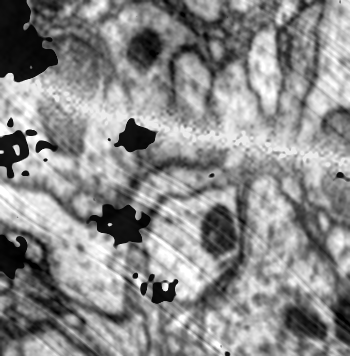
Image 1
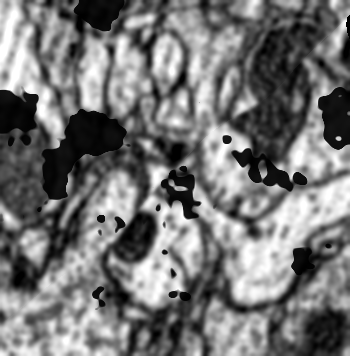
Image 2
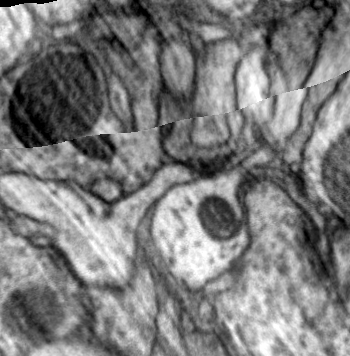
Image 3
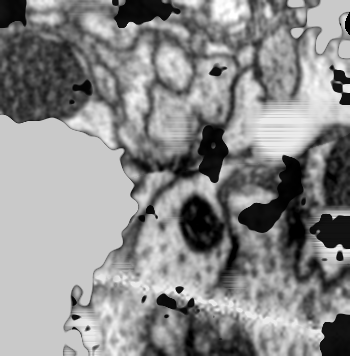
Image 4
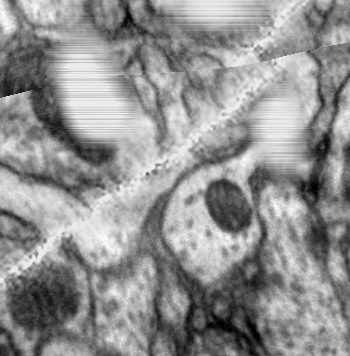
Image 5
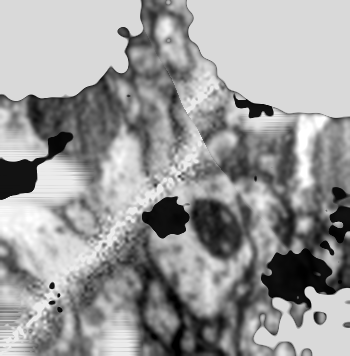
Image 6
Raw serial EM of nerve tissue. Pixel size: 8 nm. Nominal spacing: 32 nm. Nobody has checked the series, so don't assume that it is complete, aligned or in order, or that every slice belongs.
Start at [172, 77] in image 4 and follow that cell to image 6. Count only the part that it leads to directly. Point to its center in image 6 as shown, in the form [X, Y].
[168, 32]

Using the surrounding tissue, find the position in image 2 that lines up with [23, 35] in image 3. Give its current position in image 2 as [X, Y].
[336, 4]

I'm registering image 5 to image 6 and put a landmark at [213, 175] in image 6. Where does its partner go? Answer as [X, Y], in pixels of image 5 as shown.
[230, 159]

